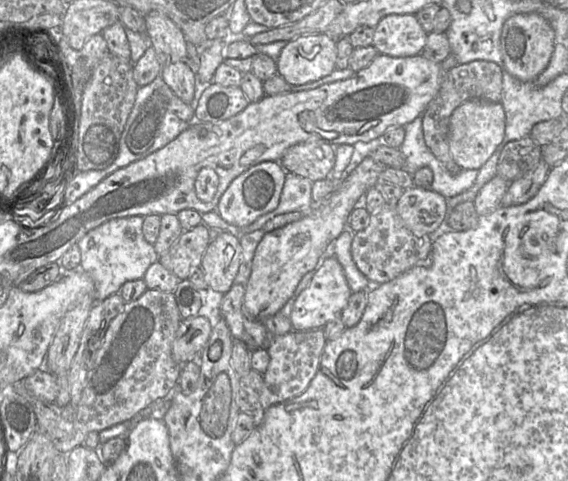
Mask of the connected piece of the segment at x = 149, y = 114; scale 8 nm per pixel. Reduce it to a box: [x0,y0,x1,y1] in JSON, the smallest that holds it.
[126,75,194,154]

